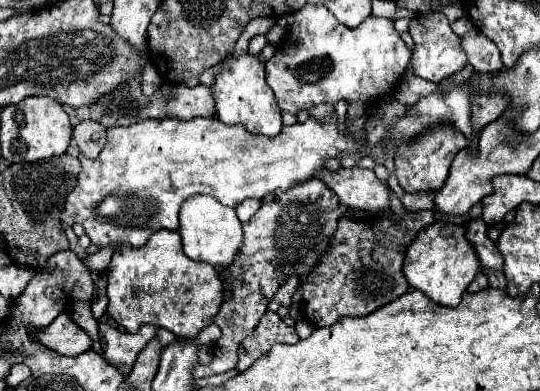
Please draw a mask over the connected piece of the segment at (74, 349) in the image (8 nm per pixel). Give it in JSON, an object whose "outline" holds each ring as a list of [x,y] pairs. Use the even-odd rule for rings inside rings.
{"outline":[[[68,313],[58,315],[48,327],[44,327],[42,331],[34,331],[32,333],[36,341],[46,343],[48,349],[60,353],[60,355],[80,355],[84,351],[92,349],[92,339],[88,337],[88,333],[78,327]]]}

